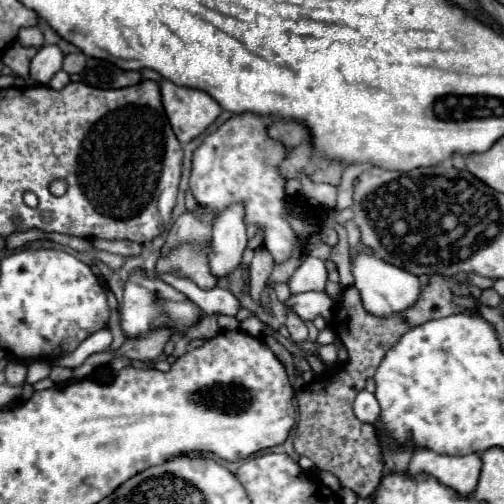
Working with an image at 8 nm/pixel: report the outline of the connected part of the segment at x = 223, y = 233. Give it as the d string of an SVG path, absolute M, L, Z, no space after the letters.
M234 202L216 216L212 226L212 254L208 256L212 274L224 278L230 270L234 270L242 260L246 244L244 206Z

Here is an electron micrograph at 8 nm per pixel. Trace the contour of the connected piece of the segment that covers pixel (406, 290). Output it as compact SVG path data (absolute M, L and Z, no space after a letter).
M360 252L352 258L352 274L356 278L354 286L360 290L364 308L376 316L388 316L388 314L394 314L412 306L412 302L416 302L420 294L418 276L408 274L406 270L400 270L398 266L392 266L376 258L372 252Z

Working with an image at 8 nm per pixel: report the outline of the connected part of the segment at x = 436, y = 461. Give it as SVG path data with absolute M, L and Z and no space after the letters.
M418 448L412 454L408 476L430 474L440 484L452 488L460 498L466 498L476 490L480 470L482 470L482 460L478 454L440 456L436 452Z

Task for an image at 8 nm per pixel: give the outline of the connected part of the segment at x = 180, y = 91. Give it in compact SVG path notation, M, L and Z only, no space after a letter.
M162 80L160 90L172 130L182 144L200 136L222 112L220 104L204 90L178 86L170 80Z

